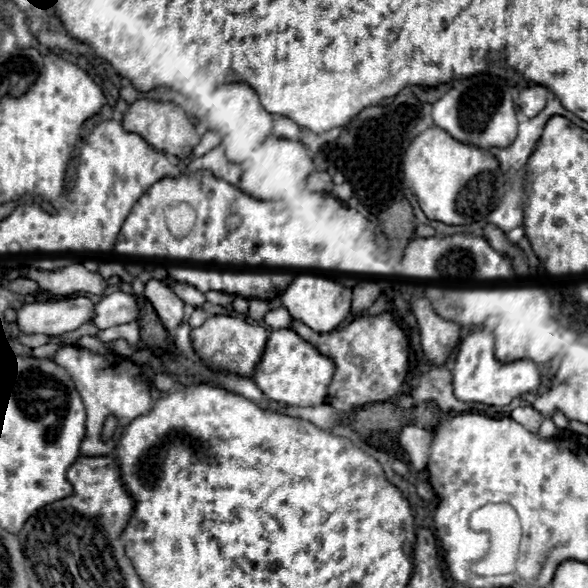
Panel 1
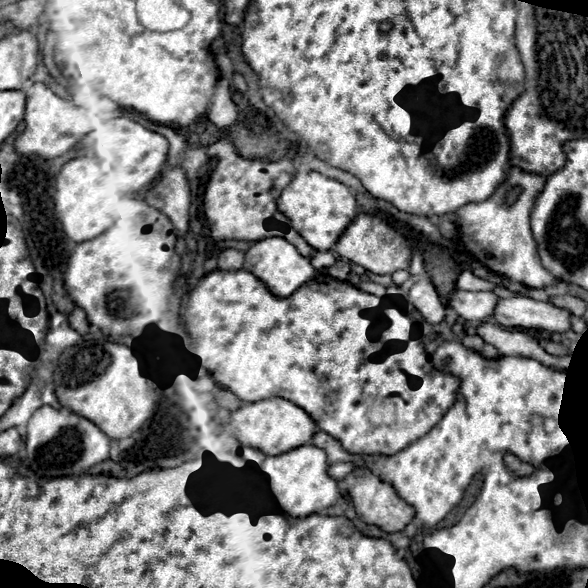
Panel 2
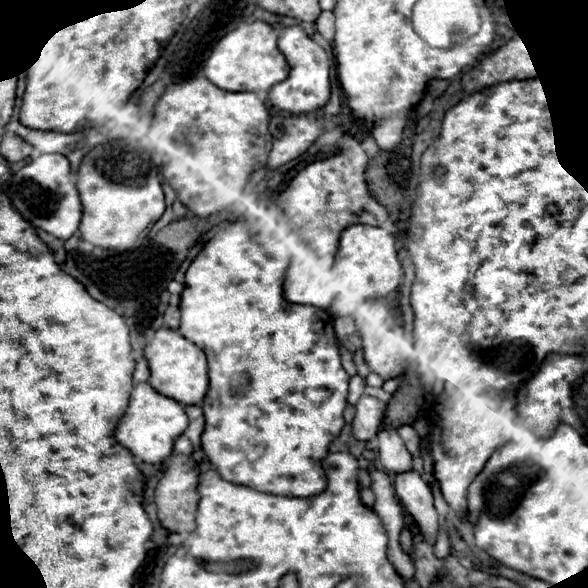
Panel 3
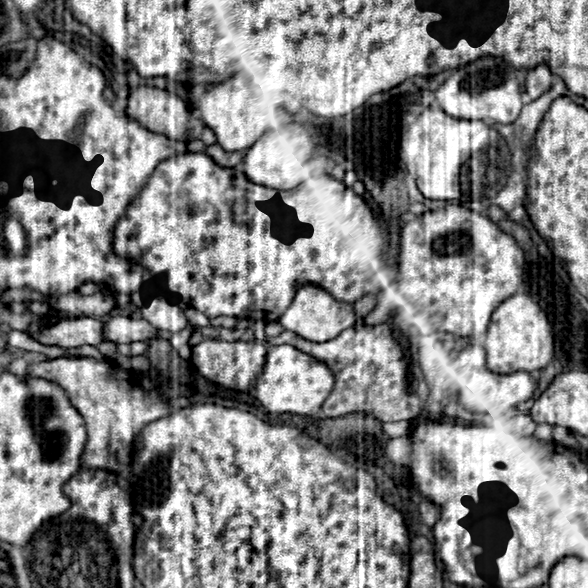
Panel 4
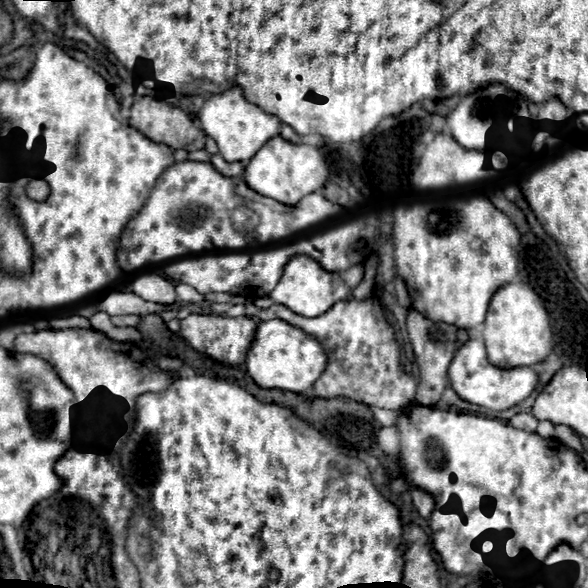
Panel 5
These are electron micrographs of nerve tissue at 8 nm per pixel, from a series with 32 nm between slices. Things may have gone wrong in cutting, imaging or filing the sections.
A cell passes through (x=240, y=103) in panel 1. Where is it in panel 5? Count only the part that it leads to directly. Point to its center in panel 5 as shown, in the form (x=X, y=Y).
(x=240, y=128)

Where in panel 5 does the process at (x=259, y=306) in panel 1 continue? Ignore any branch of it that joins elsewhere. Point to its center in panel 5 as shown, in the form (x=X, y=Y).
(x=364, y=357)

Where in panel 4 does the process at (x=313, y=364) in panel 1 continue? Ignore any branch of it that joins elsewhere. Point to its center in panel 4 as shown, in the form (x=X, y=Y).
(x=293, y=382)

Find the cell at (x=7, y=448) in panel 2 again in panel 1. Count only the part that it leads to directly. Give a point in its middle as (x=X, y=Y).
(x=532, y=100)

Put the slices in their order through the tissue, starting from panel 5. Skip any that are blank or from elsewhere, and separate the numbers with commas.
5, 4, 3, 2, 1

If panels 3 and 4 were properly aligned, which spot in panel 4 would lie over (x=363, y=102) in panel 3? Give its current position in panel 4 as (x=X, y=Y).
(x=443, y=439)

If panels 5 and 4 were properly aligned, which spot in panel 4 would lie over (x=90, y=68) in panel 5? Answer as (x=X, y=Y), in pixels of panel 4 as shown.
(x=89, y=58)

